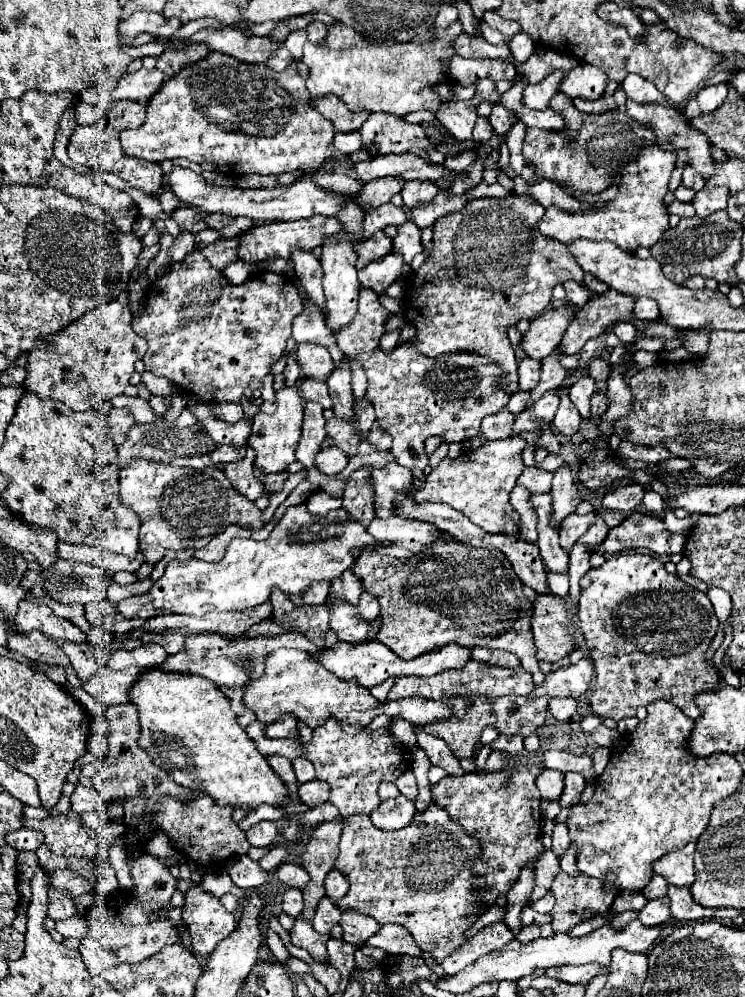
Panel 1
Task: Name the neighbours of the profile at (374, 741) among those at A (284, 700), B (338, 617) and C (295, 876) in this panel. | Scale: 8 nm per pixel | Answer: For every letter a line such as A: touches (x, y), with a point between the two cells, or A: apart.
A: touches (340, 724)
B: apart
C: apart

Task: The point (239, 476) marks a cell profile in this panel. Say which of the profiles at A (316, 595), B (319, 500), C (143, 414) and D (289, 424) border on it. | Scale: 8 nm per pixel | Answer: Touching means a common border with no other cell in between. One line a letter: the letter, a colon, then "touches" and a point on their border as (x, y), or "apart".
A: apart
B: apart
C: apart
D: touches (253, 456)

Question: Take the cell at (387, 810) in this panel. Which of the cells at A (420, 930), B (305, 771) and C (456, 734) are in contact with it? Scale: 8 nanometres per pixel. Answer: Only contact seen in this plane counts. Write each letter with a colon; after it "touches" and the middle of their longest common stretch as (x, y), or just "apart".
A: touches (391, 830)
B: apart
C: apart

